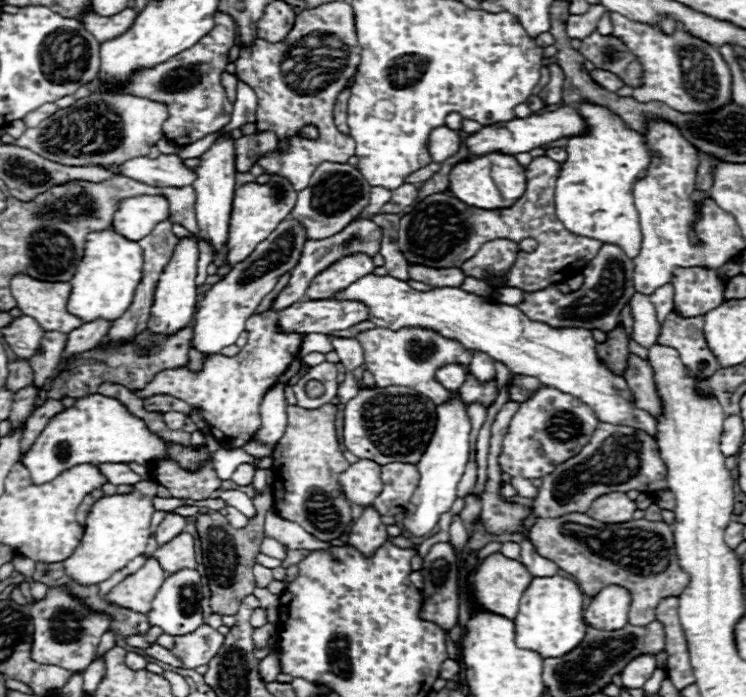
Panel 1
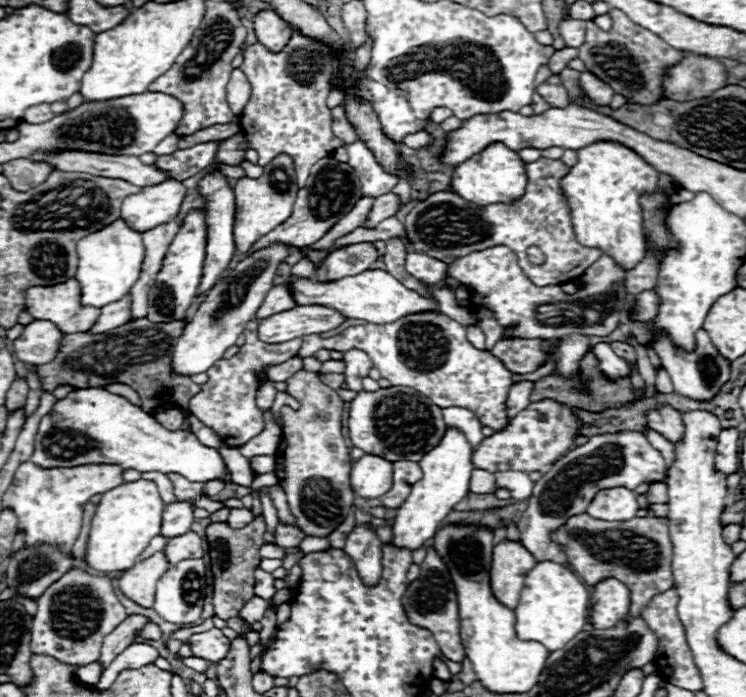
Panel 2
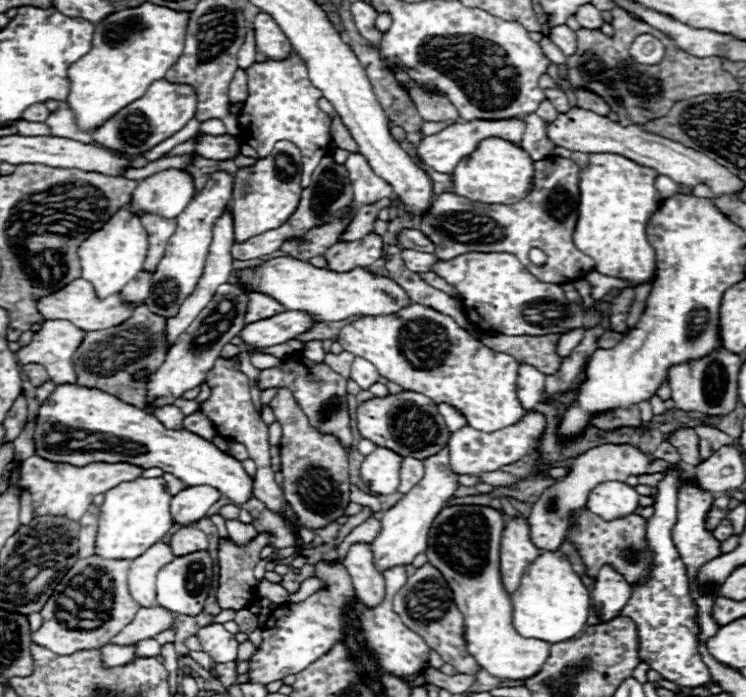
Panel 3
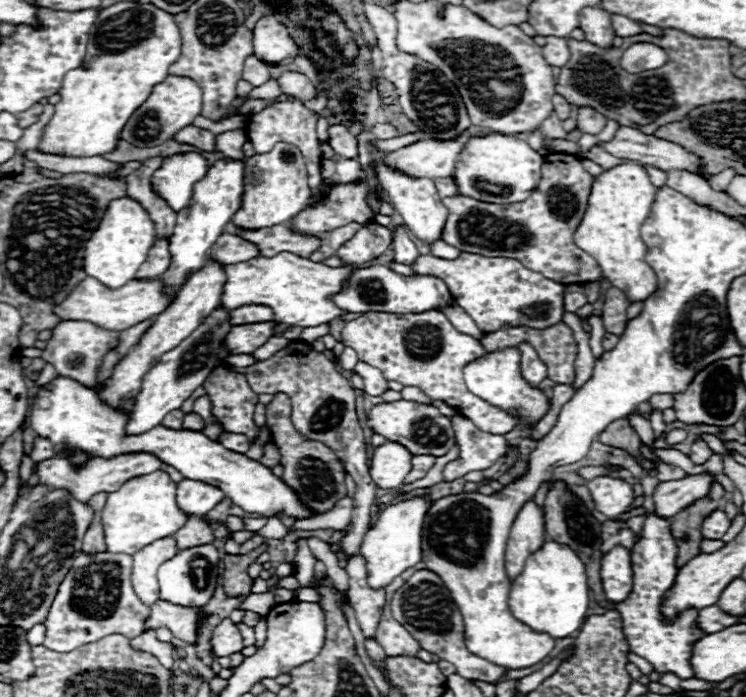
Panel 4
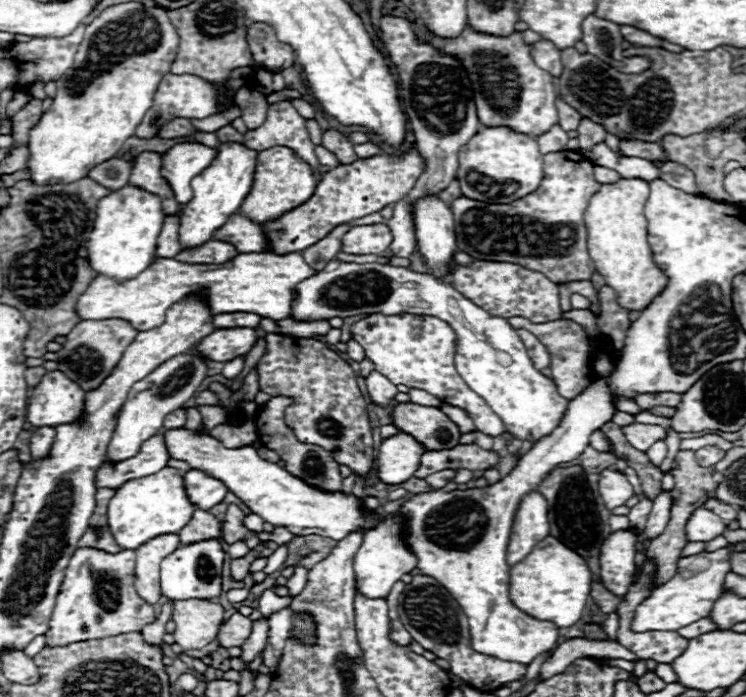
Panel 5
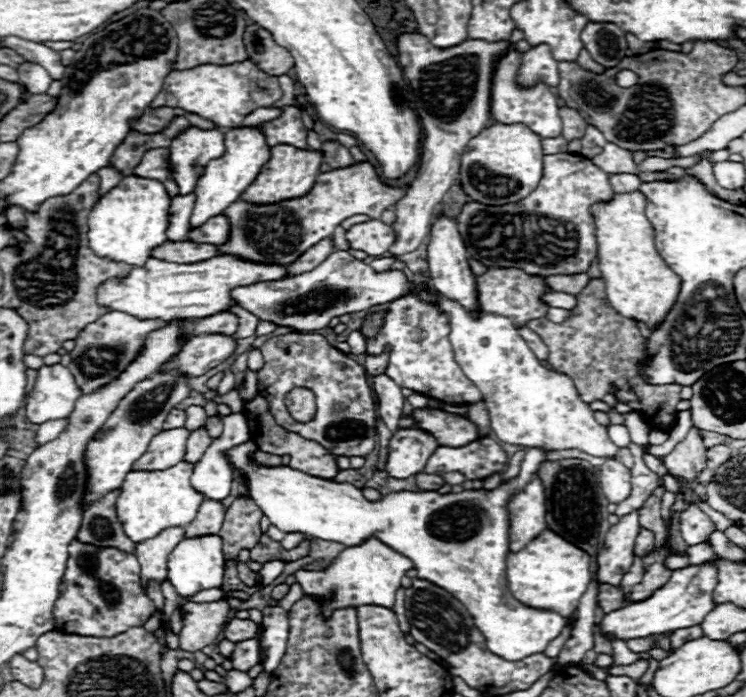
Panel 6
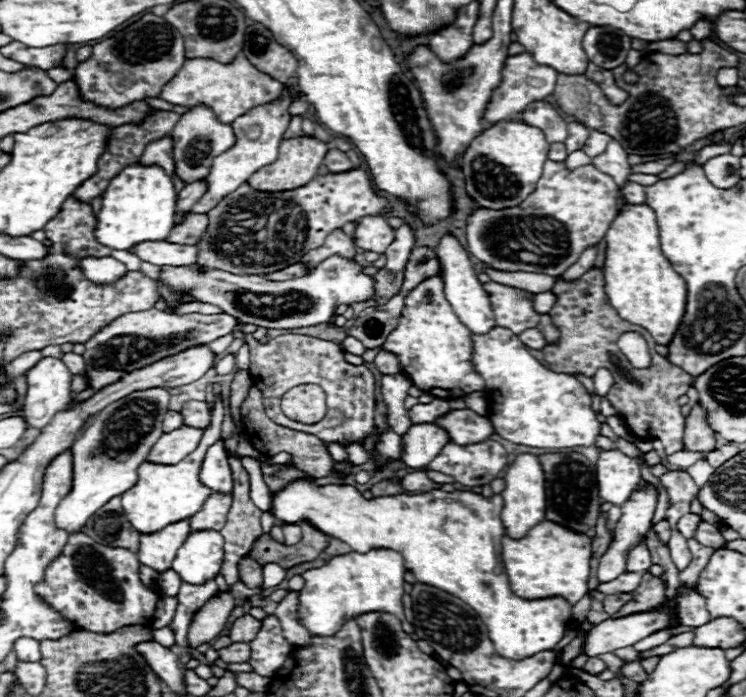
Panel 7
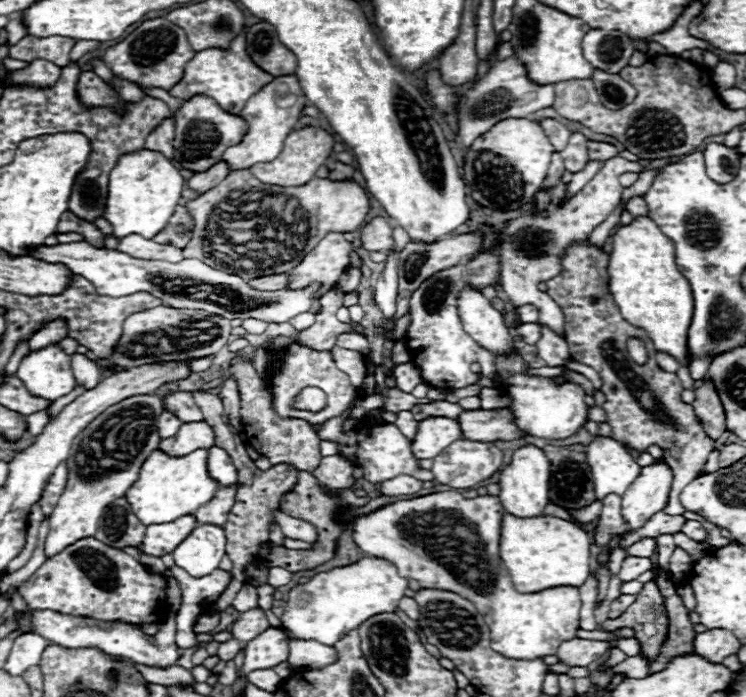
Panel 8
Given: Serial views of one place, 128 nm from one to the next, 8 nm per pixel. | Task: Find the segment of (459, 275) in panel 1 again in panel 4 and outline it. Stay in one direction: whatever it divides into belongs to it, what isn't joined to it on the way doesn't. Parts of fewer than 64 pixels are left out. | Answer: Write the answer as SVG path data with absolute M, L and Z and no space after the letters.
M396 230L392 246L394 246L394 260L400 262L400 264L408 264L410 266L420 256L418 250L416 250L416 244L406 236L404 230Z

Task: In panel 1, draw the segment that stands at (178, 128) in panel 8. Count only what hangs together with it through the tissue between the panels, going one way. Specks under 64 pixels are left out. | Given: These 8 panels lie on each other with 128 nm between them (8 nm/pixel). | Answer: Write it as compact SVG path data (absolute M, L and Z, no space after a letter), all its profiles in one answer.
M138 196L124 200L114 214L112 230L124 236L126 240L142 240L146 234L154 230L154 226L168 218L168 202L166 198Z

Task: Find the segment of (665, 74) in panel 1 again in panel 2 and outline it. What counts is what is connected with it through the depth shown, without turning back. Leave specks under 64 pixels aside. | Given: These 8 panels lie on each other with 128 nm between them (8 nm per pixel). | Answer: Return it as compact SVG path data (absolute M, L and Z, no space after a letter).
M684 52L682 62L672 66L664 78L664 96L676 102L712 96L728 84L728 72L718 58Z

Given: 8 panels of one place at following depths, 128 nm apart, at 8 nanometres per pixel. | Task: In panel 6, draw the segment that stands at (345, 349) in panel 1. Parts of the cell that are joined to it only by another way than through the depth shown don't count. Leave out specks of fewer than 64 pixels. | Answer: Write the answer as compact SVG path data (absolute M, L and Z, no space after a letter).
M380 374L372 378L372 390L376 392L376 398L378 398L380 418L392 432L396 432L398 420L402 418L402 406L404 406L402 388L394 380L390 380L386 374Z

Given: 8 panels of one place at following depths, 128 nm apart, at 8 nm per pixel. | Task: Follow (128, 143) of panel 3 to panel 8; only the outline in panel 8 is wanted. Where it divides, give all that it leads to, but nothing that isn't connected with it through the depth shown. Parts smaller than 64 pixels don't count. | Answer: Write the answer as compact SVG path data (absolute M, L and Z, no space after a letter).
M242 34L242 36L238 36L238 40L234 40L234 44L230 44L230 50L226 50L226 52L216 50L216 48L206 50L206 52L196 52L196 56L186 62L184 76L178 82L178 86L170 88L168 92L170 92L170 96L180 98L182 102L186 102L198 94L206 94L206 96L214 98L224 112L236 116L246 106L246 102L272 80L274 78L268 72L262 72L262 68L258 68L246 54L244 34Z

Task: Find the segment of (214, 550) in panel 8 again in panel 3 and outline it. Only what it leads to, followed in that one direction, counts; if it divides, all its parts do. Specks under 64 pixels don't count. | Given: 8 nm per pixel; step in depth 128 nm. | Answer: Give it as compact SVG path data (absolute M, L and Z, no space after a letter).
M192 552L192 556L174 558L170 564L166 564L166 568L162 568L162 572L158 572L158 578L156 578L158 606L180 616L198 616L212 588L212 578L214 578L212 566L214 562L208 552Z

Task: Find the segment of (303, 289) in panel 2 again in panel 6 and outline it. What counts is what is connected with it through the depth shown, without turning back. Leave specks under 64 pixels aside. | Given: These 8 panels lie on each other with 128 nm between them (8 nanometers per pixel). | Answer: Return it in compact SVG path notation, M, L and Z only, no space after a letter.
M214 256L214 260L204 260L198 264L174 264L158 258L150 258L146 268L132 268L132 272L122 280L106 280L98 286L96 302L102 308L114 312L126 312L138 320L172 320L172 318L206 318L224 312L236 302L230 292L238 286L250 286L258 282L274 282L288 278L286 266L280 264L260 264L242 260L236 256Z

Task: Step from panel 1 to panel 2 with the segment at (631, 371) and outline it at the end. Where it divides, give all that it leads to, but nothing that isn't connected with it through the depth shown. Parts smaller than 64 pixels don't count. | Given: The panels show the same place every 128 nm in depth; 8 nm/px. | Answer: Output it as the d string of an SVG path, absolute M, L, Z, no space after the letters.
M660 406L660 408L646 412L646 418L648 418L650 428L654 428L662 436L666 436L670 442L676 442L682 438L684 424L682 424L678 410L670 408L670 406Z

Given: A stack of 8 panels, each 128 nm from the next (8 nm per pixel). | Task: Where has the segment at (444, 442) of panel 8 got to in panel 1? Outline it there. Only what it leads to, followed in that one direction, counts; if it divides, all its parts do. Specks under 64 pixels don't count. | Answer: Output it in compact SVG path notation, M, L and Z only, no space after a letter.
M358 460L350 464L338 476L338 482L342 486L344 498L358 506L370 506L378 492L382 492L380 466L372 464L372 460Z

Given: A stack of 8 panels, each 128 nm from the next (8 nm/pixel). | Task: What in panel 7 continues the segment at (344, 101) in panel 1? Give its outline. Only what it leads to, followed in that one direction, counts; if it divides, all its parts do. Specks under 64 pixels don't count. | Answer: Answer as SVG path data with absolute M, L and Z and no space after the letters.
M330 148L326 158L324 158L324 164L328 166L330 172L346 172L346 170L352 170L352 162L348 160L346 152L338 150L338 148Z

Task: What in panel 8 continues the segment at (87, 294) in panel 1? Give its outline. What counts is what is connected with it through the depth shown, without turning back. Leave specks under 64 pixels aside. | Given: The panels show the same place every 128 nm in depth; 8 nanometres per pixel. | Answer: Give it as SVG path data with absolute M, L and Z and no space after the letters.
M142 150L130 156L122 156L122 160L118 160L116 168L110 172L108 178L108 198L104 218L112 224L112 236L118 240L128 234L154 238L174 214L182 188L184 178L162 154Z

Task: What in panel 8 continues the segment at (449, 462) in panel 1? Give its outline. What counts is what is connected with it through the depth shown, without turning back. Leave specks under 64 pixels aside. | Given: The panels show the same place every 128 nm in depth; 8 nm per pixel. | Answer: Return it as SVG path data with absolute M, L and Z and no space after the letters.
M364 556L362 560L320 572L310 578L310 582L294 586L288 592L288 602L282 614L282 626L288 634L294 634L304 640L318 640L332 646L348 630L358 628L364 620L382 612L396 612L408 580L402 578L396 566L388 560Z

